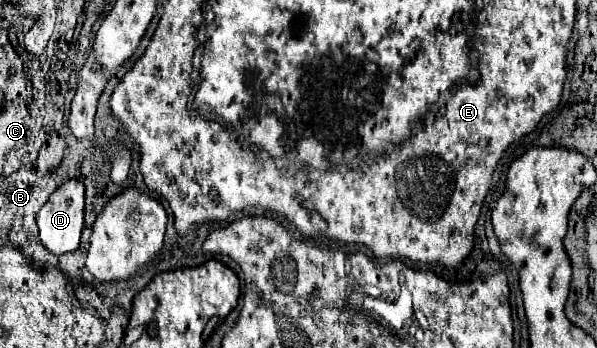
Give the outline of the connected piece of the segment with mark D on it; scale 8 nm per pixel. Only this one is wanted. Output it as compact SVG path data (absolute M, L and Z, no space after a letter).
M72 178L54 190L48 202L36 214L36 224L40 228L40 240L52 254L74 252L80 246L80 234L84 226L84 180Z

